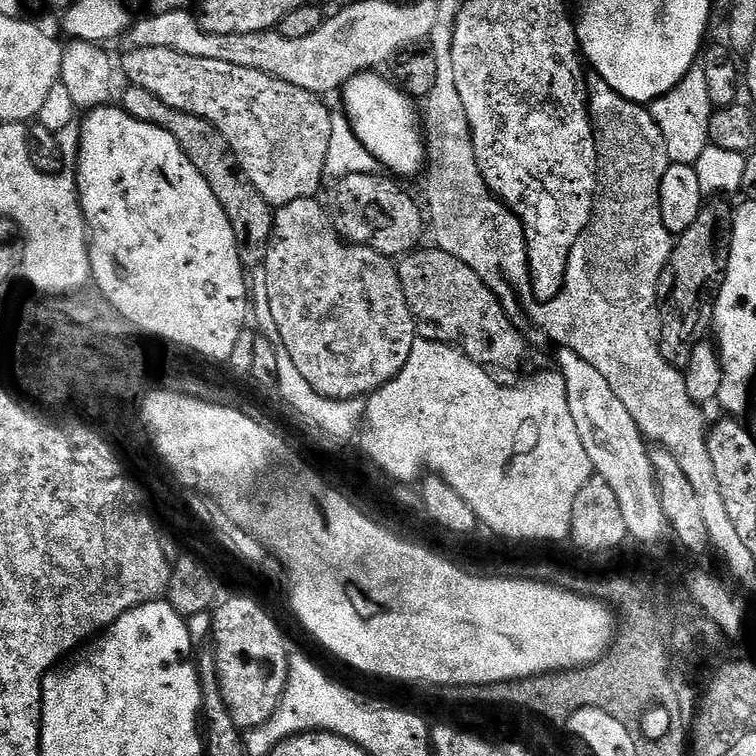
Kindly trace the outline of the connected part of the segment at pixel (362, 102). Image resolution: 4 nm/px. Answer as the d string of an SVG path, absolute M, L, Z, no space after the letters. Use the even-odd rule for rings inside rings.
M369 70L350 77L342 89L342 112L358 142L374 156L380 166L388 167L387 171L393 177L416 176L419 172L421 175L426 168L426 141L417 105L391 79L383 80L376 75L380 74Z

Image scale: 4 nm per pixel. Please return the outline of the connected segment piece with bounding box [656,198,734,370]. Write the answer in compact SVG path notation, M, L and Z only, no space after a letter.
M712 198L704 203L702 210L698 214L698 218L694 218L694 226L690 226L690 230L686 230L676 241L670 254L670 258L666 262L666 266L662 270L662 278L658 282L658 290L656 291L656 307L660 309L660 353L662 358L666 358L666 362L670 362L678 369L685 369L690 362L690 354L694 354L694 346L701 343L705 339L704 331L709 331L712 324L712 313L716 303L716 294L720 290L720 284L724 280L724 272L728 268L728 245L732 238L732 221L734 219L733 205L727 204L727 199Z

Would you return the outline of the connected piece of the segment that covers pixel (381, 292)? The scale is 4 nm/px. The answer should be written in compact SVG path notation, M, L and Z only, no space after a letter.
M305 198L275 209L272 217L272 233L263 263L266 272L267 297L270 298L271 313L274 314L277 331L282 334L287 352L291 355L295 365L298 366L299 373L306 378L307 382L310 382L310 386L327 399L364 398L377 392L384 384L389 384L402 370L402 366L406 366L406 358L410 358L410 350L414 350L418 339L418 325L410 306L406 302L406 296L402 294L402 282L396 273L396 264L389 257L378 254L374 250L341 240L339 234L336 233L336 225L332 222L329 209L324 209L318 200Z

